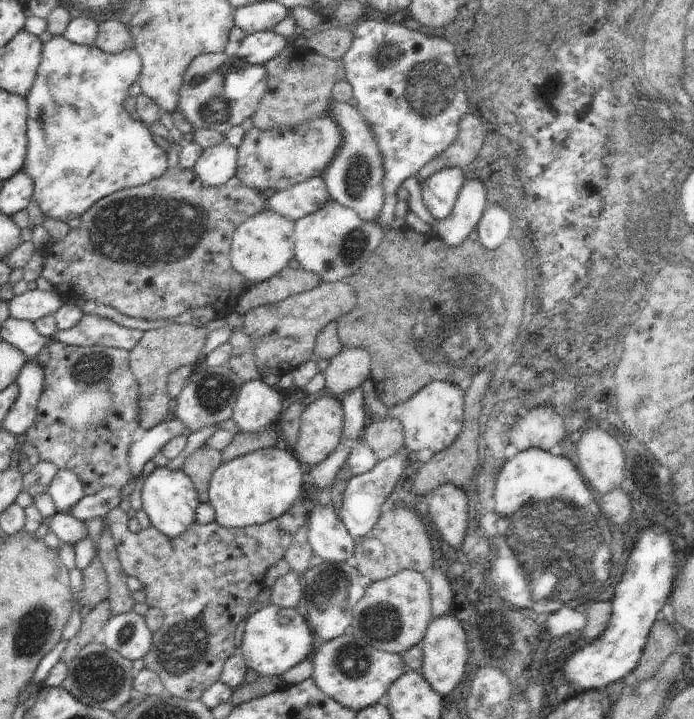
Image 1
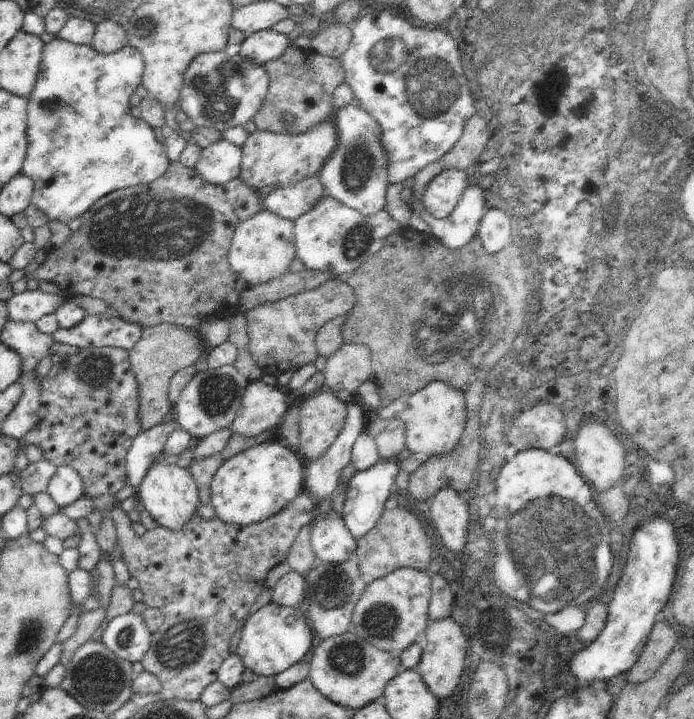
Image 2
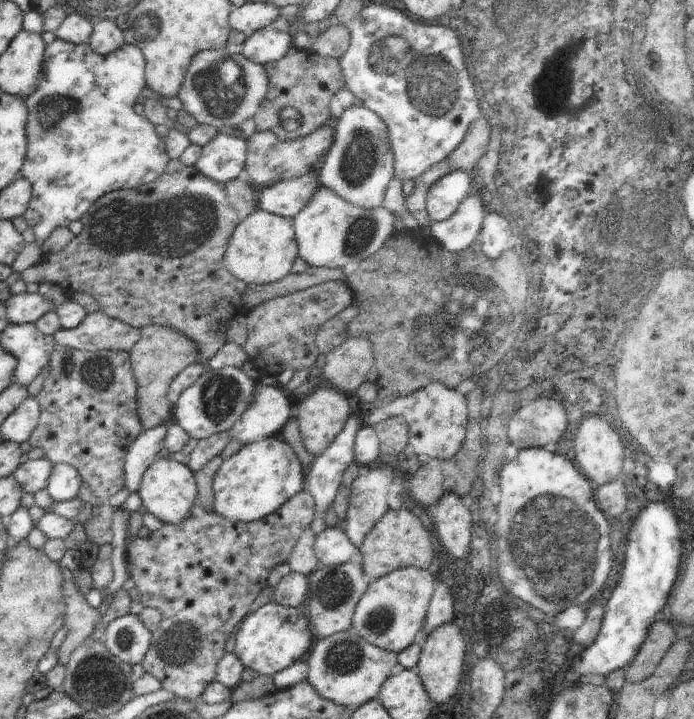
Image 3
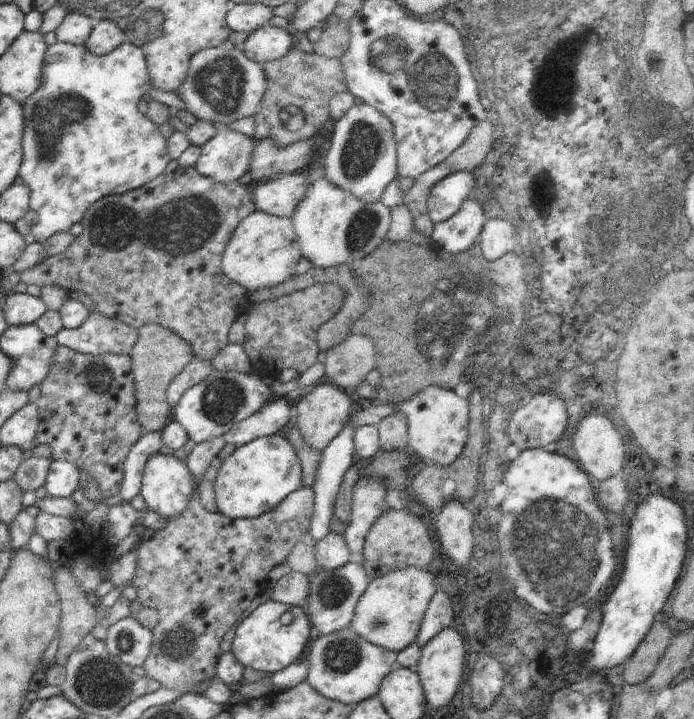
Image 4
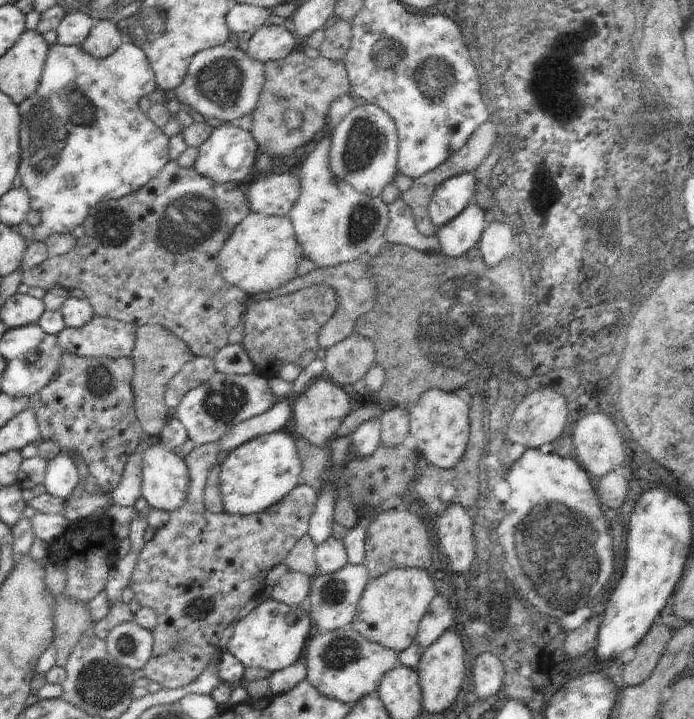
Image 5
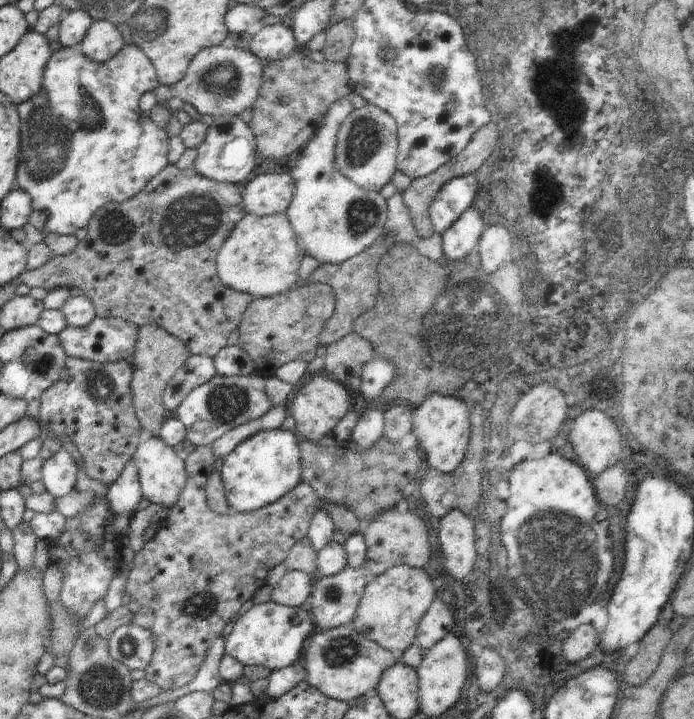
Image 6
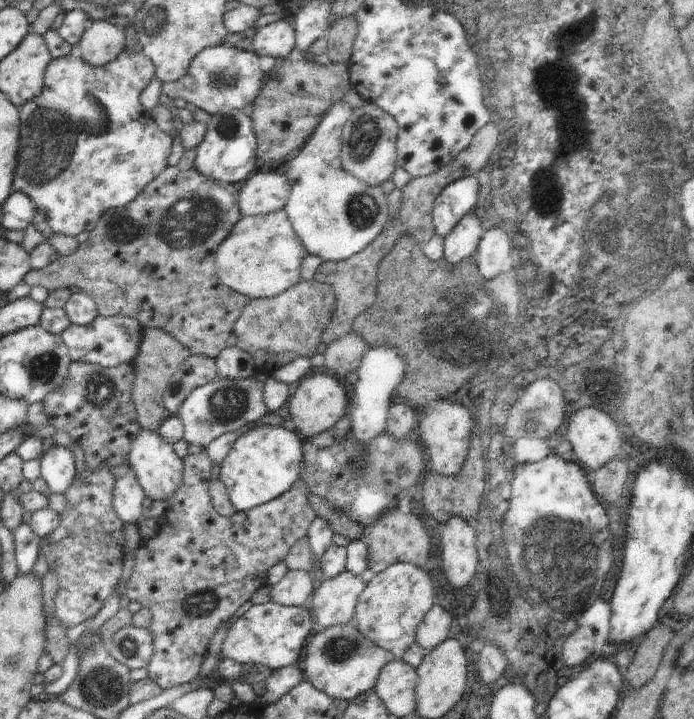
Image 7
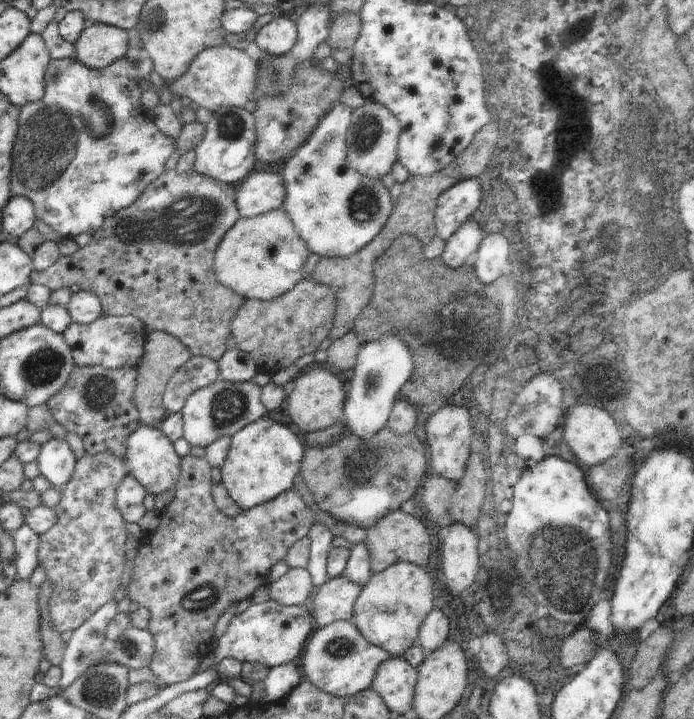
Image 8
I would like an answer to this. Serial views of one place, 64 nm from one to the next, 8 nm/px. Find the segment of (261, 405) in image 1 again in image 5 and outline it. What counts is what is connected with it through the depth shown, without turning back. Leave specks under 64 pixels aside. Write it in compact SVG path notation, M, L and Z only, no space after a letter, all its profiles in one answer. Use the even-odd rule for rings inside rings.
M283 398L265 413L253 416L231 428L221 439L221 451L230 452L249 440L274 431L282 431L286 422L293 416L290 404Z

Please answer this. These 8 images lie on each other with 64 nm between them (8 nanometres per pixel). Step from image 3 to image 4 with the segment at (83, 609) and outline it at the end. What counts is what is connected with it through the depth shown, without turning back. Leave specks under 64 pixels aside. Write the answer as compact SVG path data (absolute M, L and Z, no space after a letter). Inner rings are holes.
M62 564L56 565L53 579L61 600L60 642L55 662L64 667L72 651L96 626L96 607L88 603L86 595L73 578L72 569Z

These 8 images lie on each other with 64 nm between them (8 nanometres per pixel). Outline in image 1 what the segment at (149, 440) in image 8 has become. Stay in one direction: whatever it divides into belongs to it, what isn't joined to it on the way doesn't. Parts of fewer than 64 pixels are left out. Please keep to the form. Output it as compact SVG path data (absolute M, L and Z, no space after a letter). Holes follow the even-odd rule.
M156 467L147 476L141 491L141 498L141 508L148 515L152 528L169 539L175 539L184 534L196 522L196 508L201 503L198 491L186 473L166 467Z

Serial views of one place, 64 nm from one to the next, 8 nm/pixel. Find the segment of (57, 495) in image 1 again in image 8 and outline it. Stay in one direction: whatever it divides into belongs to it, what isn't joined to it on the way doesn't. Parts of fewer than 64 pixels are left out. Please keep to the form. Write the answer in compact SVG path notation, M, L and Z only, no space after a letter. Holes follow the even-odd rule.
M52 438L41 446L37 461L39 469L52 487L60 489L70 482L77 463L70 445L65 440Z

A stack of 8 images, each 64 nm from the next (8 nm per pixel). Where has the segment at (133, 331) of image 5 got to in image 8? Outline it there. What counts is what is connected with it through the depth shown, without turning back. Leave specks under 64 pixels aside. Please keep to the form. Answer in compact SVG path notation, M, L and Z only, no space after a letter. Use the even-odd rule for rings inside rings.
M100 315L89 325L70 323L62 336L70 347L73 361L78 366L100 365L105 369L136 366L144 352L147 330L144 323L134 315Z

